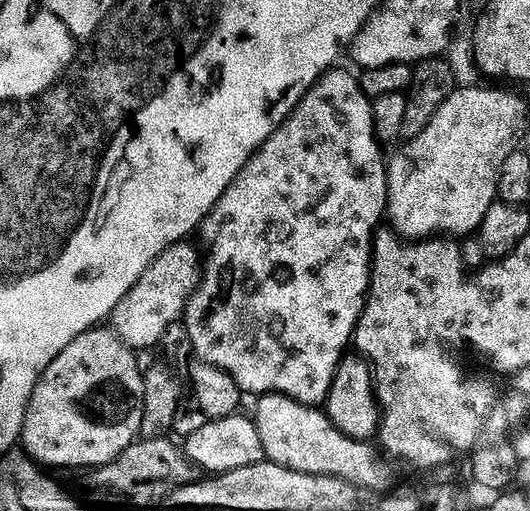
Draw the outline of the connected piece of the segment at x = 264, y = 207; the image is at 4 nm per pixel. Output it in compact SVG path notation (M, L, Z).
M340 67L329 68L310 86L310 90L306 90L295 110L276 125L266 142L262 142L262 146L247 160L242 170L238 170L230 186L222 190L218 202L214 202L212 209L205 214L198 229L198 236L204 239L208 253L203 253L200 280L184 306L182 323L190 334L195 359L204 360L230 374L230 378L234 378L244 394L276 392L278 395L289 396L298 403L323 405L338 362L346 355L347 348L344 347L349 347L352 331L356 329L360 312L364 308L364 297L368 294L368 279L372 269L372 233L381 223L388 203L388 169L386 156L380 153L381 141L376 139L371 99L363 92L359 79Z

